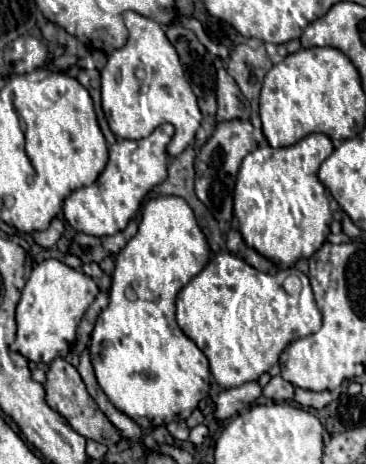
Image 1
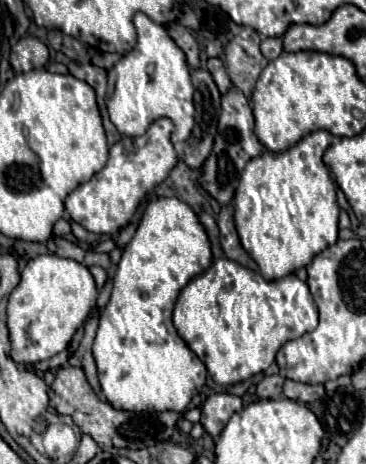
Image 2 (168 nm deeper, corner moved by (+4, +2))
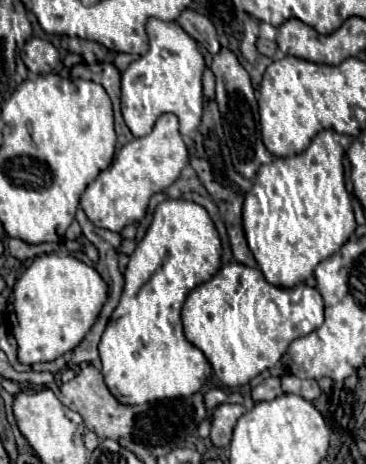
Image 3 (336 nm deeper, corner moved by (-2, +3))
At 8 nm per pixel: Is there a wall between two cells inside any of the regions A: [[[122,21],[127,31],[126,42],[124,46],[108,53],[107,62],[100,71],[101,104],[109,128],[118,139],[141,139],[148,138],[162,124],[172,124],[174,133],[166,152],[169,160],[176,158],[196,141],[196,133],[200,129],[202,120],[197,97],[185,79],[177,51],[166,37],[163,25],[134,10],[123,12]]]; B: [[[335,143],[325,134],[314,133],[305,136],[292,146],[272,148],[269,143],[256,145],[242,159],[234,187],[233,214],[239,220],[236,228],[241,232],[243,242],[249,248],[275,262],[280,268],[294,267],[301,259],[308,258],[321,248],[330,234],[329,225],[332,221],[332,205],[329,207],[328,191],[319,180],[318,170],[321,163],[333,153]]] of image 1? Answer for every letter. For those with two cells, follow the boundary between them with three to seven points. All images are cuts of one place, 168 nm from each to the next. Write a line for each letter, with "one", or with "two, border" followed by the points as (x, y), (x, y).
A: one
B: one

